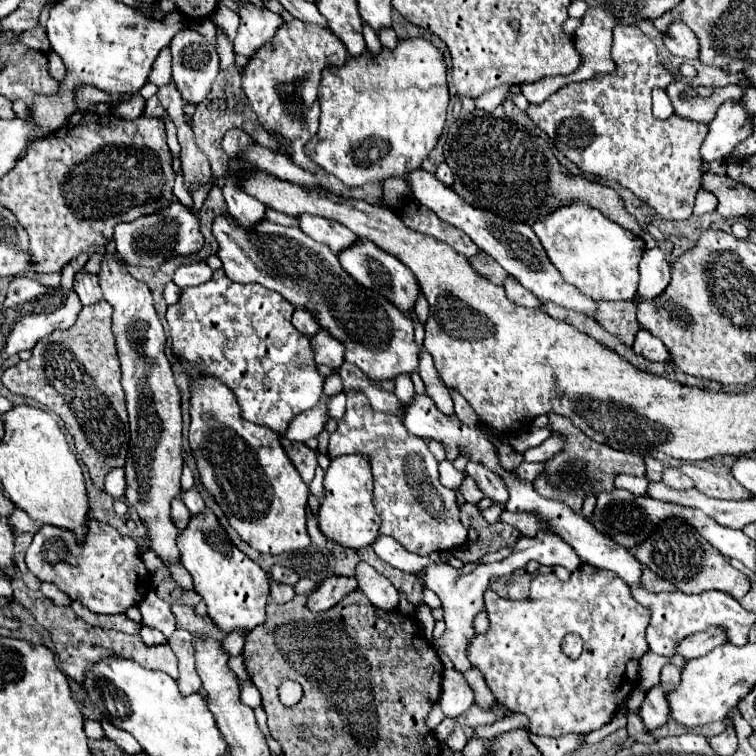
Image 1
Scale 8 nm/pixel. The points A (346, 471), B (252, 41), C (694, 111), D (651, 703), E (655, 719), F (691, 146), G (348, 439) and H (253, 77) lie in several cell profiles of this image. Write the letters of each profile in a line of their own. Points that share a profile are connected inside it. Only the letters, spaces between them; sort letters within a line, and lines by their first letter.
A
B
C
D E
F
G
H

